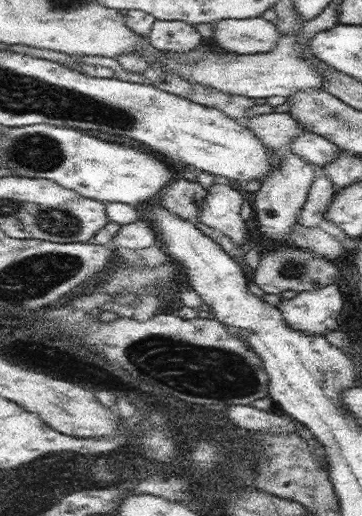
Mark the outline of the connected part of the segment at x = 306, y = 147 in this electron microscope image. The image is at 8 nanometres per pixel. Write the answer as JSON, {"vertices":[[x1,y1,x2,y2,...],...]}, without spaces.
{"vertices":[[304,132,298,138,294,138,294,142,288,146,286,152,302,156,304,160,308,160,310,164,314,164,320,170,322,166,328,166,330,162,334,162,342,150,336,148,336,144,332,144,332,140,324,140,324,136]]}

